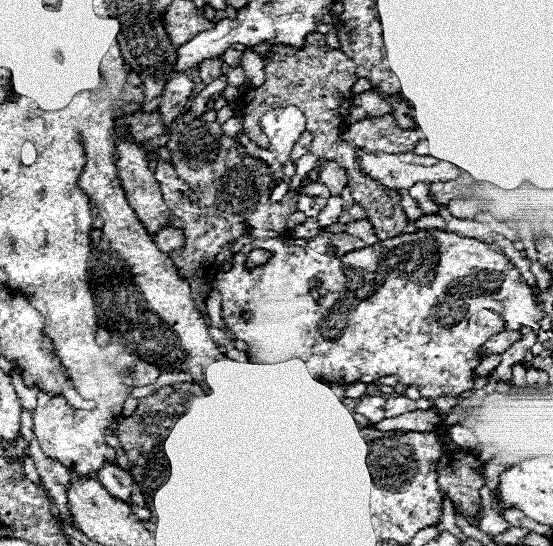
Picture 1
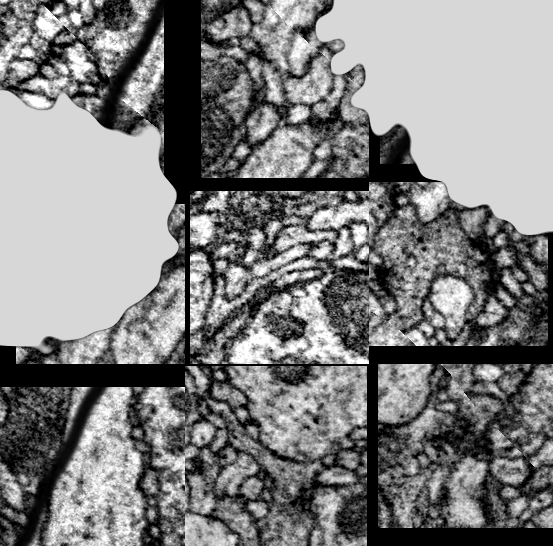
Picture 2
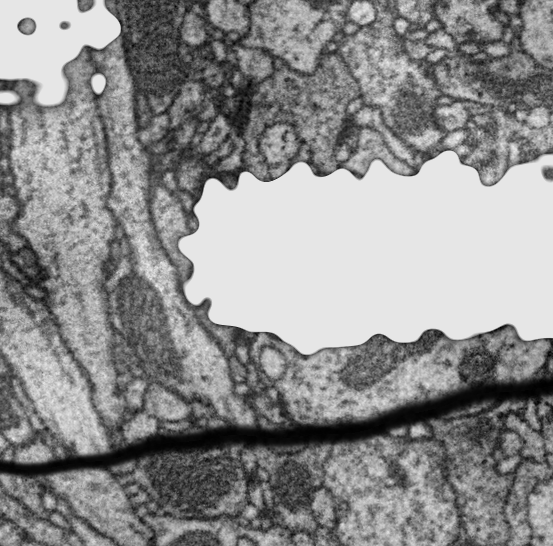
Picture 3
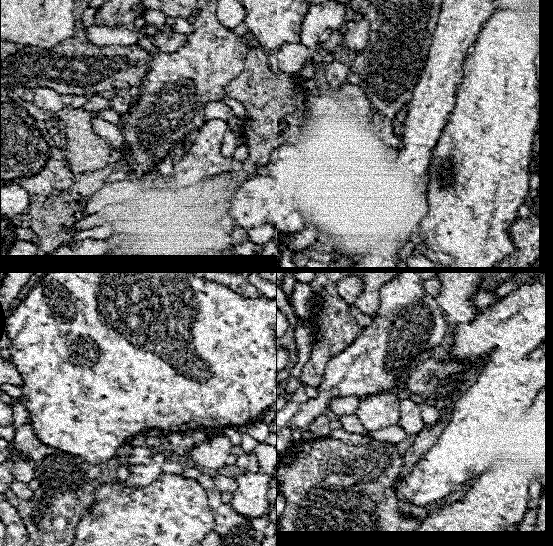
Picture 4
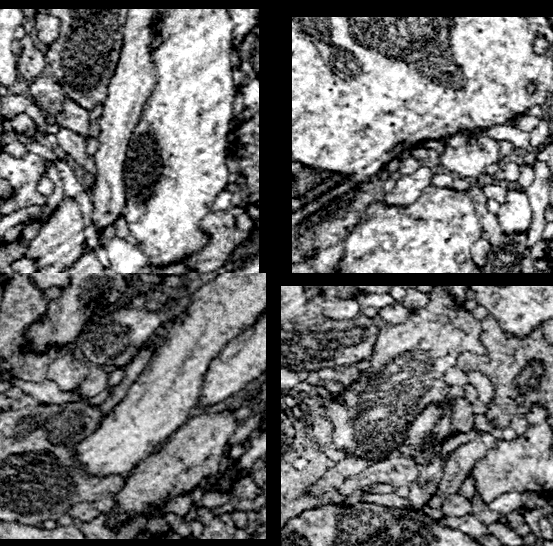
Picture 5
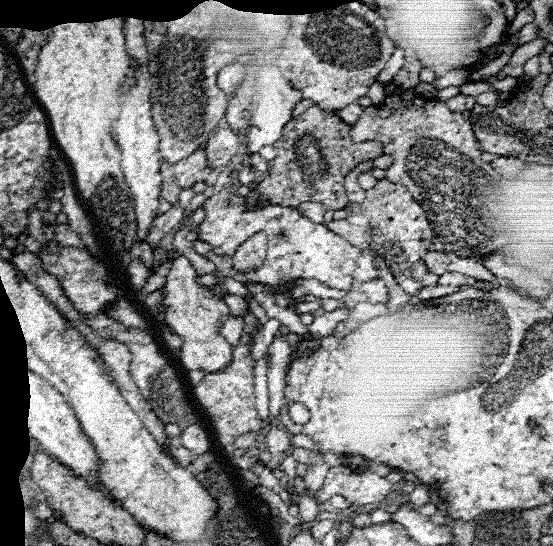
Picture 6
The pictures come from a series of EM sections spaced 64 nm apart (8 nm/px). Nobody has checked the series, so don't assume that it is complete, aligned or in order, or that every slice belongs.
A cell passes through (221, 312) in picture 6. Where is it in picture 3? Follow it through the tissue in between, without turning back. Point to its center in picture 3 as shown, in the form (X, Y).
(169, 219)

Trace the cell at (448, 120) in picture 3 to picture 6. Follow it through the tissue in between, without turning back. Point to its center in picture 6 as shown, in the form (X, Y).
(507, 167)

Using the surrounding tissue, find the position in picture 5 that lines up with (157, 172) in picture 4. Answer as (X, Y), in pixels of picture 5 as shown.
(395, 445)

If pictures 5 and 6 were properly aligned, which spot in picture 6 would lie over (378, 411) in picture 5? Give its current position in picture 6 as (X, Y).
(462, 202)

